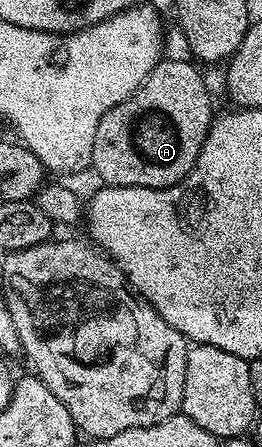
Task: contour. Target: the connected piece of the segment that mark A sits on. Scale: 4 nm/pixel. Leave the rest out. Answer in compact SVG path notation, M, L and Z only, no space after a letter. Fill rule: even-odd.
M161 59L130 98L102 114L102 122L98 122L98 131L94 133L91 171L97 172L105 185L114 188L169 188L188 177L214 119L208 84L195 66L192 60Z

